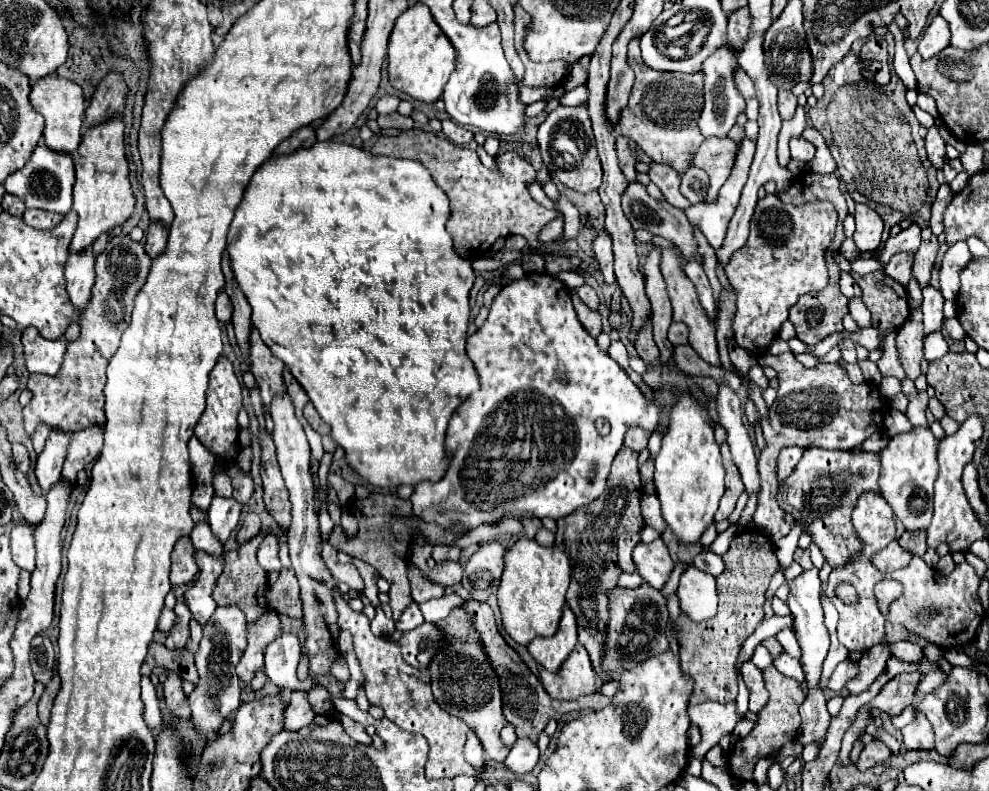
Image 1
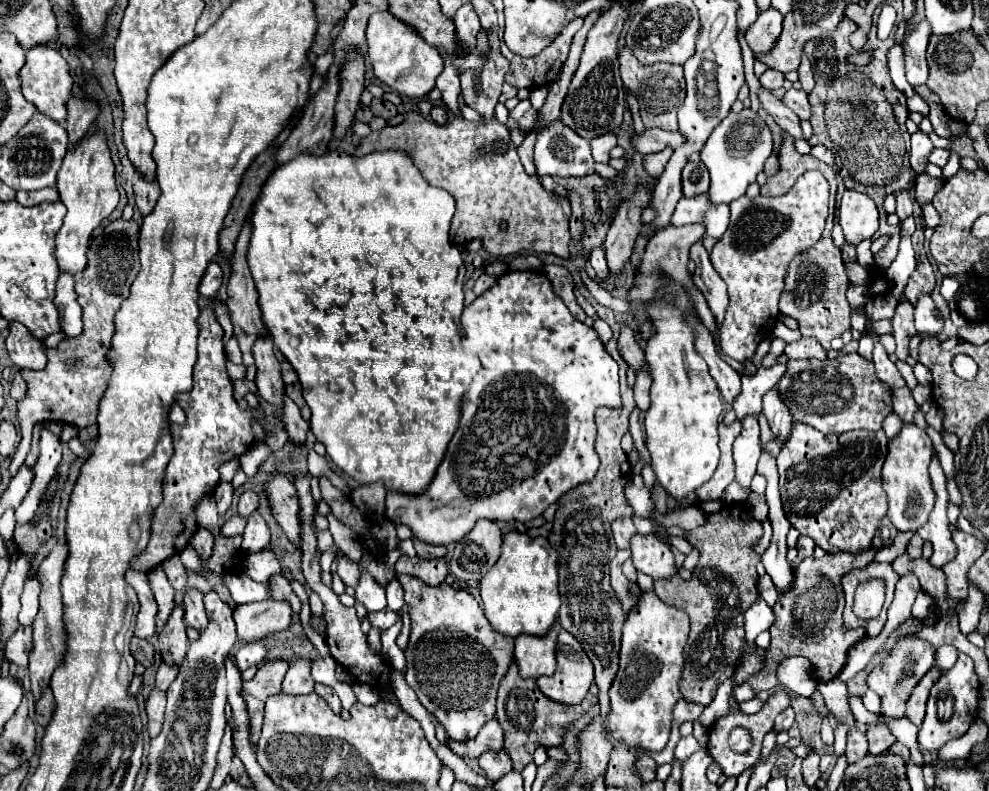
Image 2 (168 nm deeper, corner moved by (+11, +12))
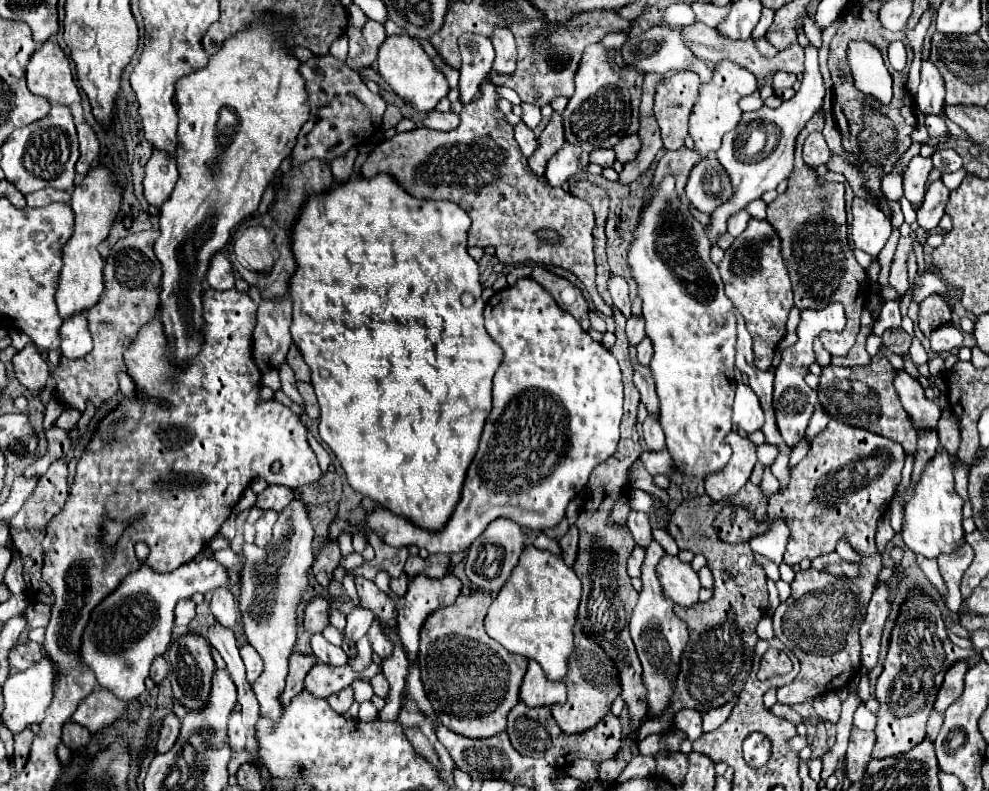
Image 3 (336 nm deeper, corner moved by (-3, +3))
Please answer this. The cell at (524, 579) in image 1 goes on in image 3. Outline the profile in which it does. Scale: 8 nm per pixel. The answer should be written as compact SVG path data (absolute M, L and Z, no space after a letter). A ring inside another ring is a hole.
M528 545L522 551L522 561L514 567L510 581L498 591L498 597L488 609L484 619L486 631L510 653L536 659L544 673L552 681L558 681L566 675L566 661L572 653L572 629L576 623L580 593L580 579L562 557Z

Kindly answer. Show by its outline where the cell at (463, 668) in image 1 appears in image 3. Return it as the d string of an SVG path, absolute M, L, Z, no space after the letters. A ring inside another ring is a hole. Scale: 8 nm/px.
M474 593L468 597L458 595L458 599L452 605L430 613L420 633L418 659L420 659L420 675L426 689L426 697L432 703L432 709L444 727L472 739L486 739L506 729L506 717L510 709L518 703L518 689L522 685L522 679L528 667L526 657L506 651L486 633L484 617L490 605L492 605L490 595L486 597L482 593Z

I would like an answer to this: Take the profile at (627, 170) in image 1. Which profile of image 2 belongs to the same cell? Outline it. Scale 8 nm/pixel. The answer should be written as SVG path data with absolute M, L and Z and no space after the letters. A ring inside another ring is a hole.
M614 134L598 136L598 138L594 138L594 140L590 142L590 146L592 146L592 156L594 156L594 160L608 164L608 160L610 160L608 154L610 154L610 150L616 146L616 136L614 136Z

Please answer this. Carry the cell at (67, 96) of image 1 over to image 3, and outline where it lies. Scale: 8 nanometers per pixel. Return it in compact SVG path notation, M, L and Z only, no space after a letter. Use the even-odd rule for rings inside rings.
M46 41L30 59L28 89L34 95L46 97L52 105L80 103L80 91L76 87L70 61L66 53L54 41Z

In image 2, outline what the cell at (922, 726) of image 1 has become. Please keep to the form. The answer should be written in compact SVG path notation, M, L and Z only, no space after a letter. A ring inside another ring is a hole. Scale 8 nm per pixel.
M930 668L926 672L926 676L920 680L920 684L916 684L910 700L908 700L908 712L906 712L906 718L910 718L916 726L922 724L924 720L924 712L926 712L926 700L930 696L930 688L932 684L942 676L942 670L940 668Z

